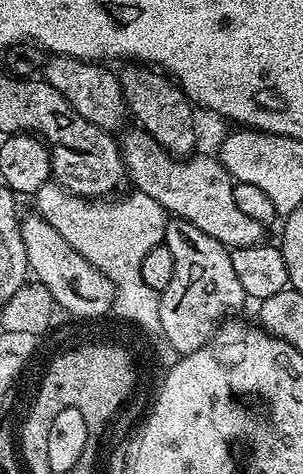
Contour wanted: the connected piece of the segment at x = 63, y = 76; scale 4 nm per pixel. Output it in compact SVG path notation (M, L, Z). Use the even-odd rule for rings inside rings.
M51 55L44 67L44 79L80 114L80 118L88 118L92 126L100 126L111 134L125 129L128 124L128 109L122 93L122 82L117 71L109 72L109 67L98 62L72 58L71 56Z

